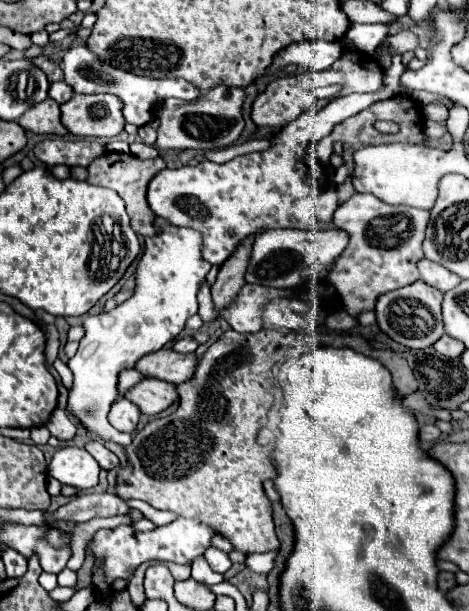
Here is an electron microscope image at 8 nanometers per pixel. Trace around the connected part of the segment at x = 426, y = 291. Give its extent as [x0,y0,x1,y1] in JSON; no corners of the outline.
[374,280,444,350]

